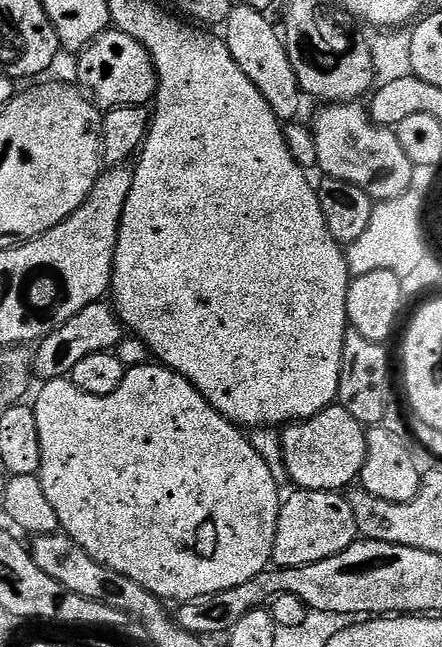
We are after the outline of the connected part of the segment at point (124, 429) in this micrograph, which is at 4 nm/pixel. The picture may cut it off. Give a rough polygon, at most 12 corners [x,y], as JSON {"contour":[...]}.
{"contour":[[159,362],[45,380],[63,535],[159,600],[272,564],[245,429]]}

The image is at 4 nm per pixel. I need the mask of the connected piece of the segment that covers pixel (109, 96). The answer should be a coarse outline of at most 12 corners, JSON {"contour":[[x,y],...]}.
{"contour":[[106,31],[79,53],[79,87],[101,109],[144,106],[156,67]]}

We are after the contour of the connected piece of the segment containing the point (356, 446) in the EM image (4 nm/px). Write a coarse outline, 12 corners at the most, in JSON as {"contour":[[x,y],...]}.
{"contour":[[339,406],[283,429],[297,489],[340,492],[366,462],[365,425]]}

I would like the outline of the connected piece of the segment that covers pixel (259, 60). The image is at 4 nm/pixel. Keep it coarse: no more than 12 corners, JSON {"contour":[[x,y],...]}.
{"contour":[[237,3],[222,39],[282,122],[302,91],[283,35]]}

